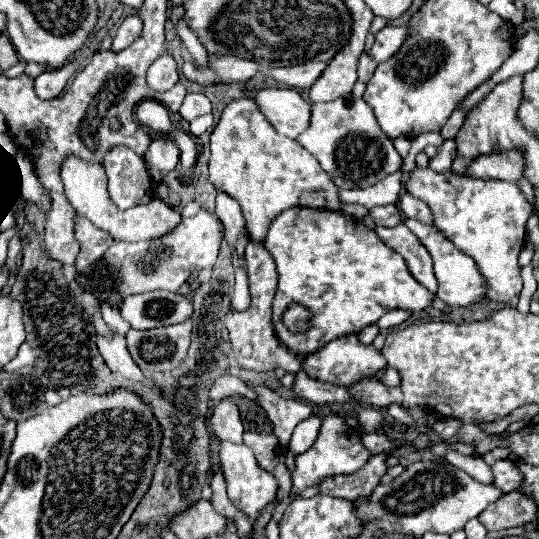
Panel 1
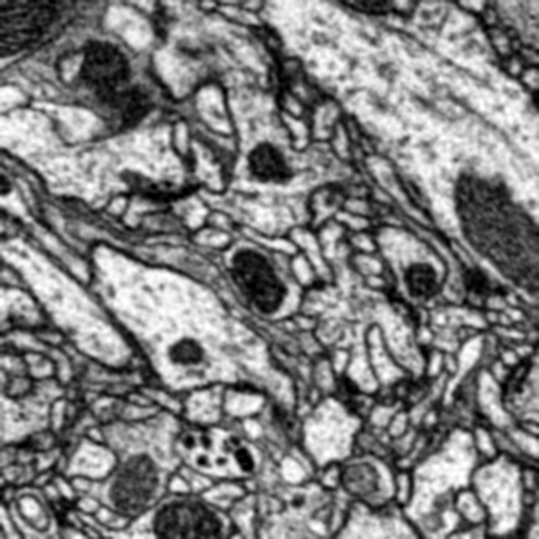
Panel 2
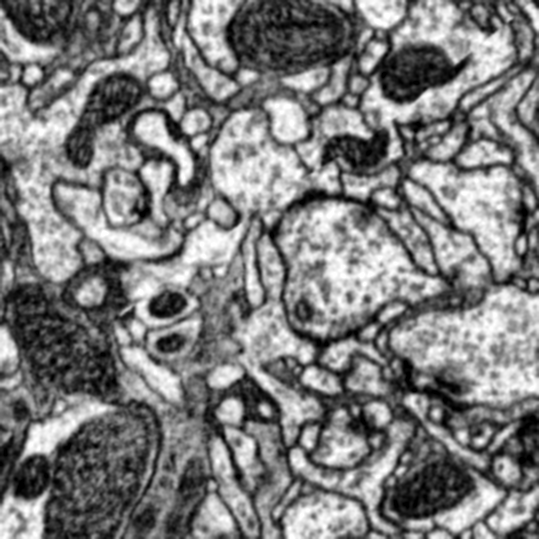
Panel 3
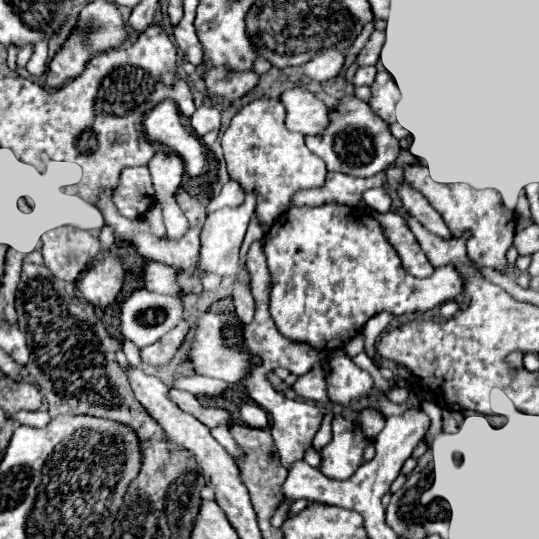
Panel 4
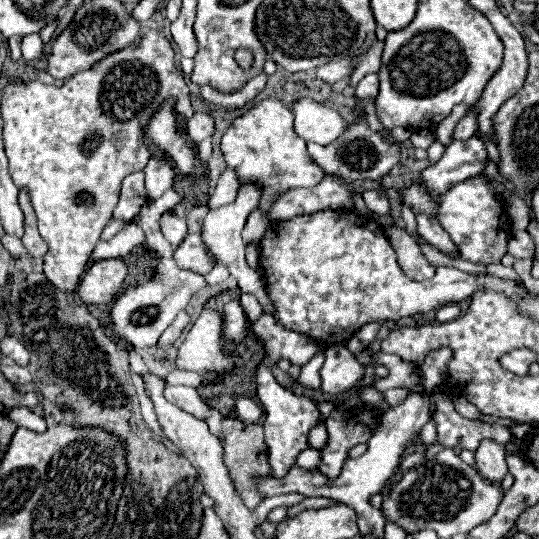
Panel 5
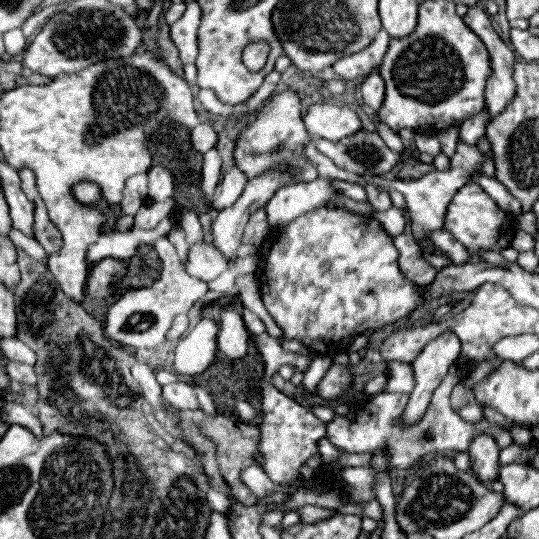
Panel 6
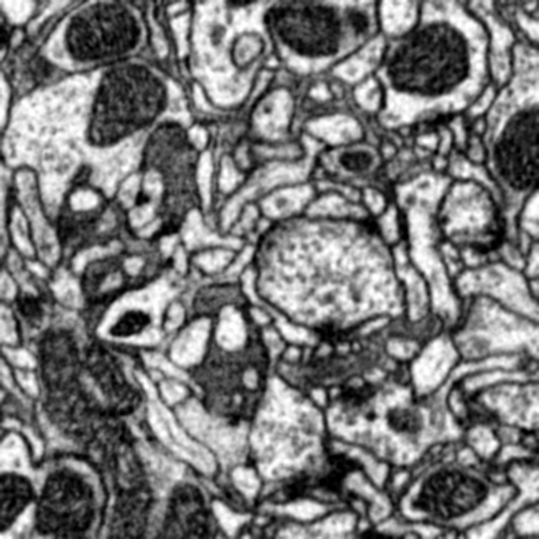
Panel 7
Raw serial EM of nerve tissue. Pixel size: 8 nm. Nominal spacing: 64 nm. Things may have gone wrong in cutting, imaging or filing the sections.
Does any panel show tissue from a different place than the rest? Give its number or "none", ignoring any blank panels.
2

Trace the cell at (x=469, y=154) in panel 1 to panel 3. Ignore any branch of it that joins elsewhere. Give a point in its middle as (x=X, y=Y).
(x=496, y=119)

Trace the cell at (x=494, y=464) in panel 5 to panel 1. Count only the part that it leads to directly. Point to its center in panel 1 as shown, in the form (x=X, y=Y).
(x=507, y=476)

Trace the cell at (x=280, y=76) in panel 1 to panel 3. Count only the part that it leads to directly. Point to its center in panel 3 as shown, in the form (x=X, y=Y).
(x=315, y=77)

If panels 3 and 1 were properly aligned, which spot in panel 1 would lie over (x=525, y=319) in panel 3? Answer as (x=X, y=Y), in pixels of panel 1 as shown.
(x=526, y=335)

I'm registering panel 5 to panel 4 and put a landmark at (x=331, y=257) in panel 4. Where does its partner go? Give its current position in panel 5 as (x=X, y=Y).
(x=332, y=259)

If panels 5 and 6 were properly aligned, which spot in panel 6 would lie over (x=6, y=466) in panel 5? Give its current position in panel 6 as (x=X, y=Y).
(x=3, y=459)

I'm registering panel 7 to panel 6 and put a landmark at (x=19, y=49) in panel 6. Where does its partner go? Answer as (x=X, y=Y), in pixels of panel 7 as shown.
(x=36, y=46)

